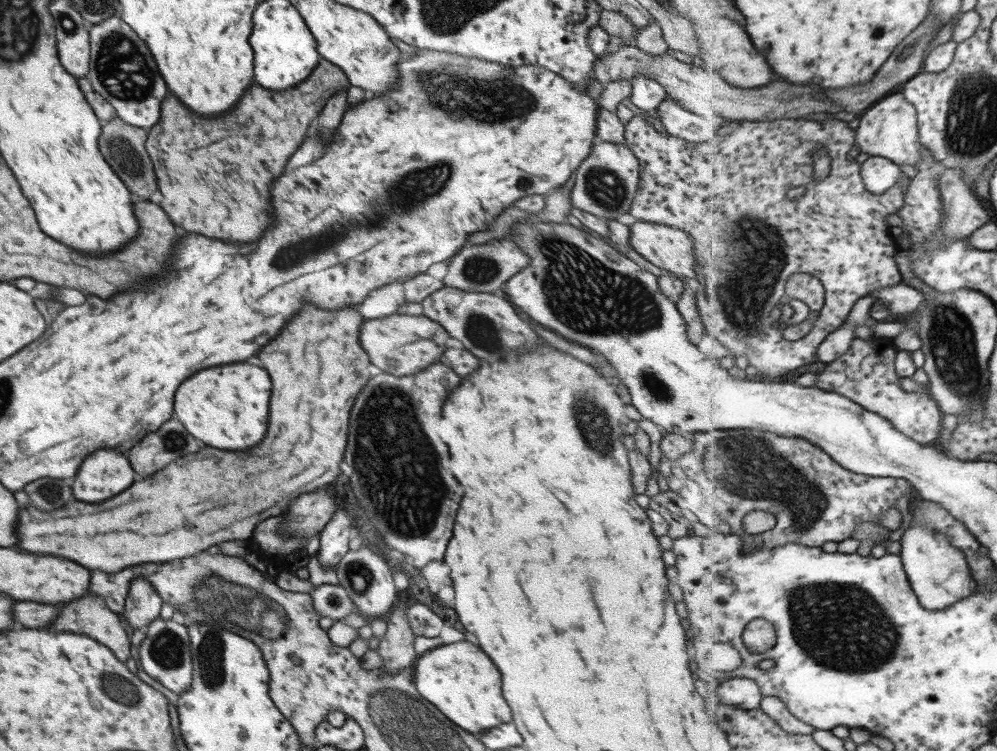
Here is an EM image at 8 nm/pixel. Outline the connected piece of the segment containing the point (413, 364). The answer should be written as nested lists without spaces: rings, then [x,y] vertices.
[[[390,314],[377,320],[367,320],[359,328],[359,344],[367,352],[371,364],[381,368],[383,372],[397,376],[420,371],[429,363],[442,362],[447,337],[447,332],[440,324],[422,314]]]

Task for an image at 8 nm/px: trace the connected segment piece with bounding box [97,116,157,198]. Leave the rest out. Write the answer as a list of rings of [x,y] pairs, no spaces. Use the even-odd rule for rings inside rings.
[[[115,116],[106,121],[100,121],[101,132],[99,133],[99,152],[107,161],[111,170],[119,176],[119,180],[127,186],[131,194],[137,194],[141,198],[149,198],[151,192],[157,190],[155,186],[155,174],[151,168],[151,162],[143,150],[145,142],[145,129],[129,126],[119,117]]]

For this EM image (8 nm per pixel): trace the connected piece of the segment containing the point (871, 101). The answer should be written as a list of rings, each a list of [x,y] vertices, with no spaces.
[[[929,15],[913,33],[907,36],[905,40],[902,40],[902,44],[895,49],[891,58],[885,62],[883,70],[879,70],[879,74],[877,74],[869,84],[865,84],[865,86],[855,86],[855,88],[847,88],[847,90],[823,90],[821,86],[793,86],[793,84],[789,84],[789,82],[785,80],[773,80],[773,82],[757,88],[739,88],[729,84],[717,71],[705,71],[696,61],[688,60],[669,52],[659,55],[649,54],[639,50],[634,45],[620,46],[619,49],[615,53],[611,53],[611,55],[607,55],[607,53],[604,52],[600,56],[596,56],[592,73],[594,74],[593,78],[597,79],[602,85],[611,81],[630,79],[635,75],[651,77],[664,88],[667,95],[674,98],[676,103],[679,104],[683,110],[692,112],[698,117],[708,118],[709,116],[722,116],[731,121],[767,122],[775,119],[794,118],[800,115],[807,116],[807,114],[817,114],[817,112],[836,113],[845,110],[859,114],[859,112],[868,110],[872,105],[877,104],[881,99],[887,97],[887,94],[889,94],[893,88],[897,88],[897,84],[906,83],[915,75],[923,72],[926,59],[925,52],[927,52],[927,48],[933,44],[933,40],[935,40],[936,36],[932,29],[932,24],[934,24],[934,18]]]

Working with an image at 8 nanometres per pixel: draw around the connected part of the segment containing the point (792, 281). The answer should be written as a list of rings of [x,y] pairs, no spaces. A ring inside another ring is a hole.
[[[797,273],[791,275],[786,282],[786,298],[799,299],[807,303],[807,307],[811,309],[809,322],[815,322],[825,304],[825,288],[816,276]]]

